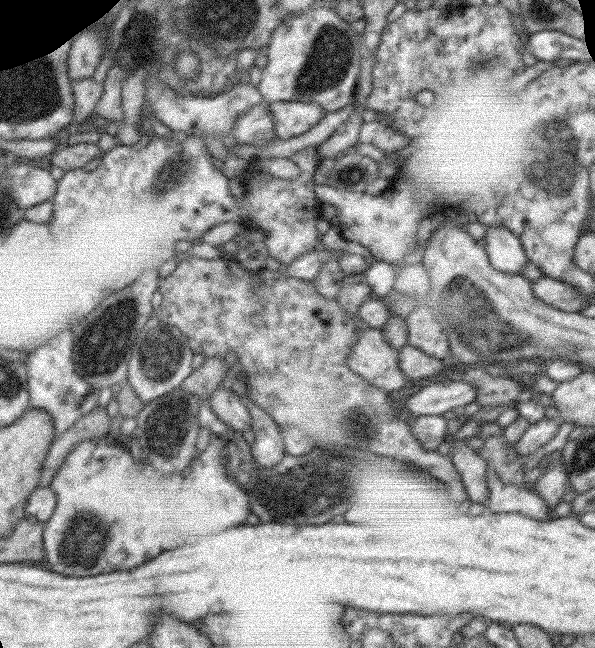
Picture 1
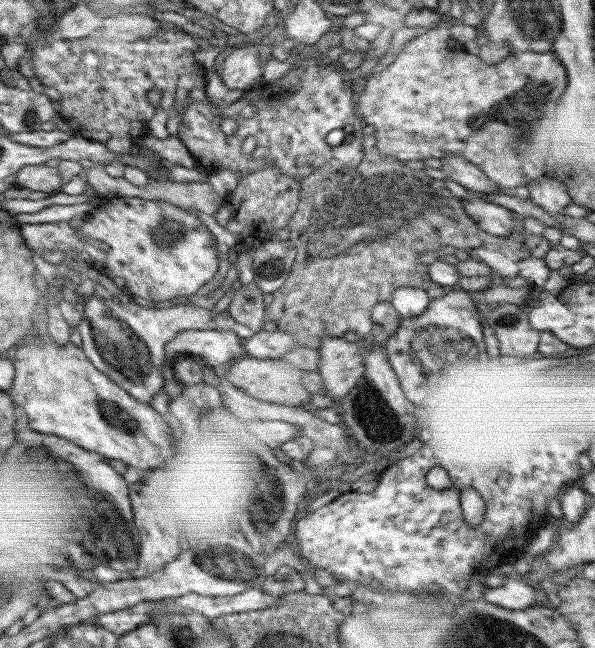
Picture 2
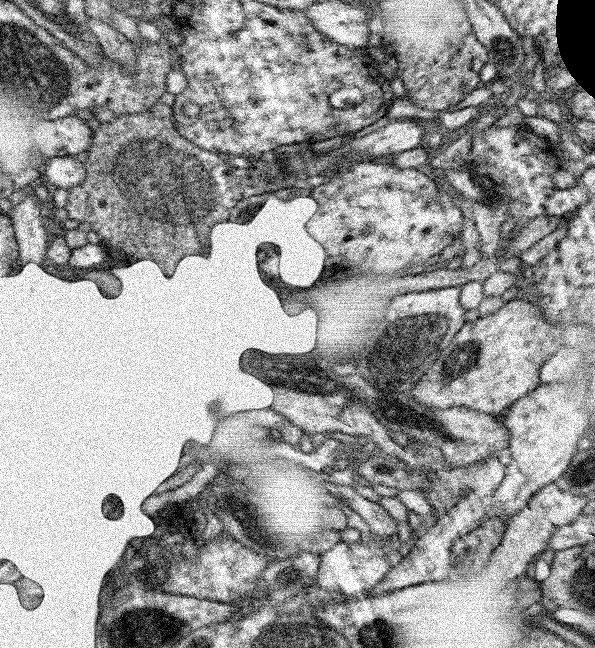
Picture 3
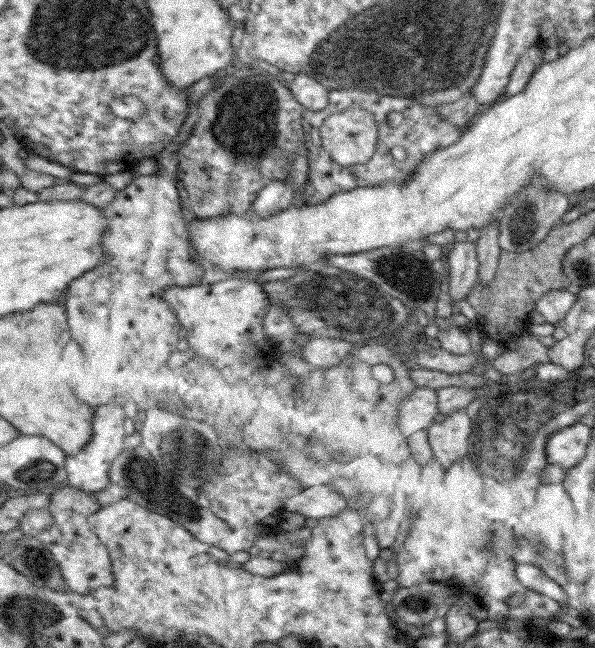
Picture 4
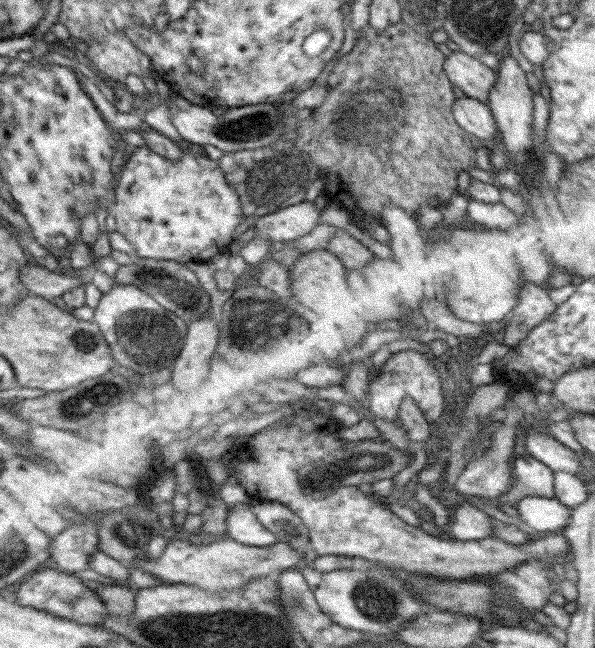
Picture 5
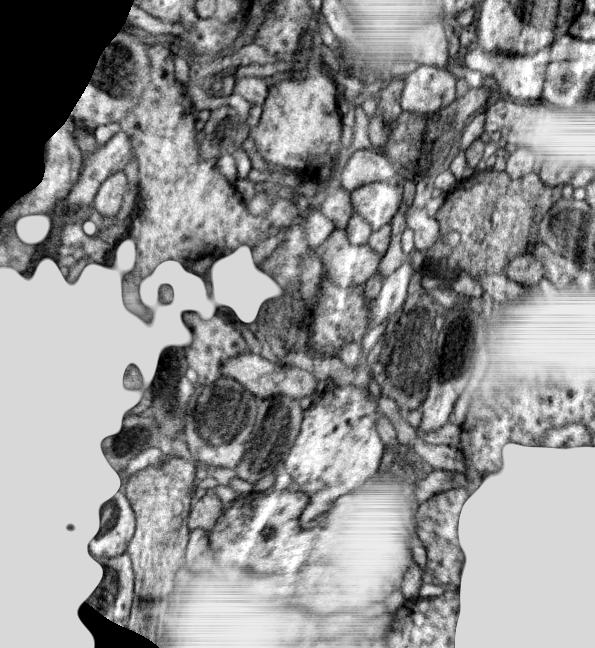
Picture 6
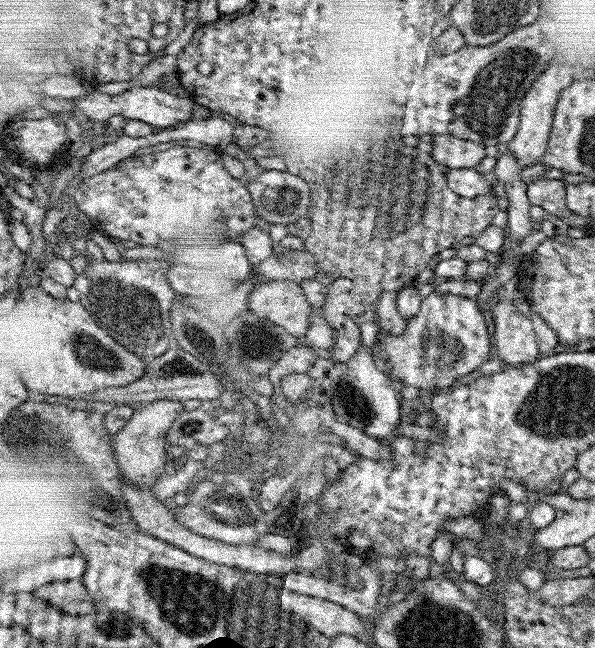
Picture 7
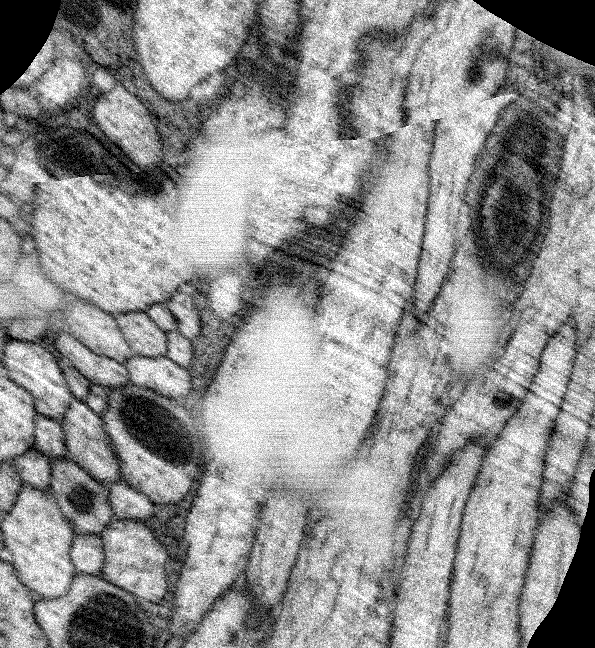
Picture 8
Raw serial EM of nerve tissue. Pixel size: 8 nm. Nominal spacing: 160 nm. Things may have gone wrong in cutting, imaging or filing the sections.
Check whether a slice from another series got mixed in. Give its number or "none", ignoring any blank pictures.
8

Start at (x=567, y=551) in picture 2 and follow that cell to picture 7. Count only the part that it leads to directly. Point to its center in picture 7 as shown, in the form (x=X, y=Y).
(x=575, y=520)

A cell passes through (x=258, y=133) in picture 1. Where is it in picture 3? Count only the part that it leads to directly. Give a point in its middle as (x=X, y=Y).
(x=353, y=568)

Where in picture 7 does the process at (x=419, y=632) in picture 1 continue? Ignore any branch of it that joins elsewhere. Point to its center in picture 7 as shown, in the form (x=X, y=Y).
(x=271, y=62)

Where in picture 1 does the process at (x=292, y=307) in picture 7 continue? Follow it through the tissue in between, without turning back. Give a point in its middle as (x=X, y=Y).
(x=373, y=361)

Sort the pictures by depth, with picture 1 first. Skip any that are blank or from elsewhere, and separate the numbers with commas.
1, 4, 6, 5, 3, 7, 2

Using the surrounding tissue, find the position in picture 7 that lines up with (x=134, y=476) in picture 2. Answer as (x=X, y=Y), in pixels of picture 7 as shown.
(x=126, y=423)

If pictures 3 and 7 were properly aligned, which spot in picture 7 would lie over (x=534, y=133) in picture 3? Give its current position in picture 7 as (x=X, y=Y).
(x=12, y=114)

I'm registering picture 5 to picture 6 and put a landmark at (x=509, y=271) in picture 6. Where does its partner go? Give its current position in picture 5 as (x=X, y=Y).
(x=364, y=60)

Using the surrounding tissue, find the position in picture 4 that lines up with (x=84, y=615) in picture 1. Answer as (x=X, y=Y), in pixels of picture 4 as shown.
(x=78, y=237)

